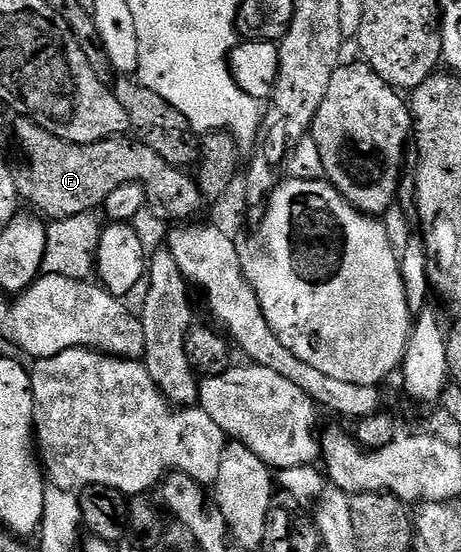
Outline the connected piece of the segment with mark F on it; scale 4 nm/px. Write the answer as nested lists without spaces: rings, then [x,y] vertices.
[[[25,116],[20,119],[17,126],[17,142],[21,145],[21,150],[25,153],[25,158],[29,161],[29,170],[16,175],[17,192],[22,199],[25,198],[34,206],[34,211],[40,212],[46,219],[56,220],[67,217],[78,216],[79,213],[87,213],[89,210],[96,210],[104,207],[105,201],[115,188],[138,185],[145,191],[148,205],[153,206],[153,210],[161,218],[166,218],[169,224],[185,224],[200,212],[207,202],[201,197],[200,188],[192,177],[184,169],[167,164],[151,148],[144,146],[142,142],[130,140],[125,136],[108,138],[95,144],[80,146],[74,142],[63,140],[51,132],[47,132],[42,126],[34,122],[32,118]]]

